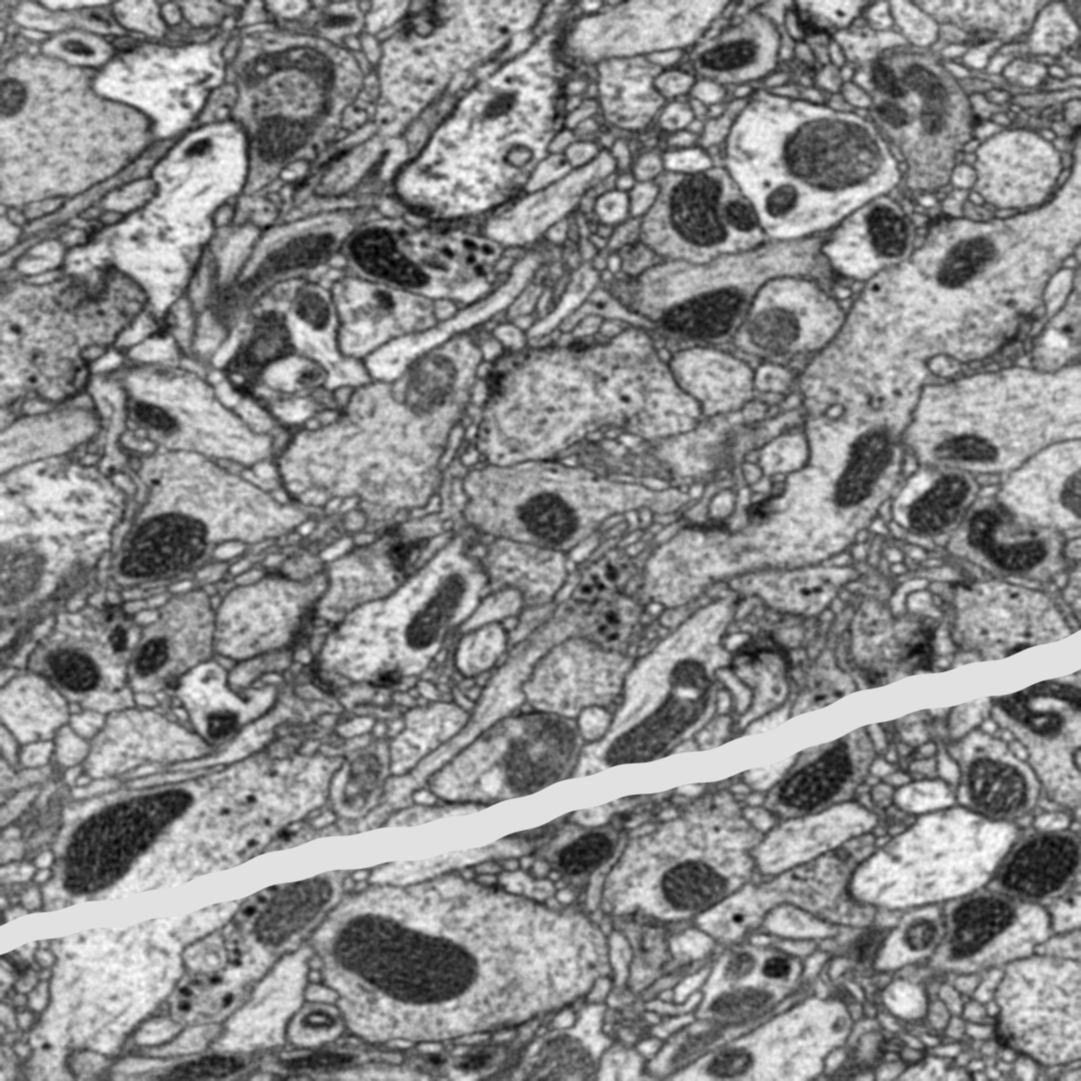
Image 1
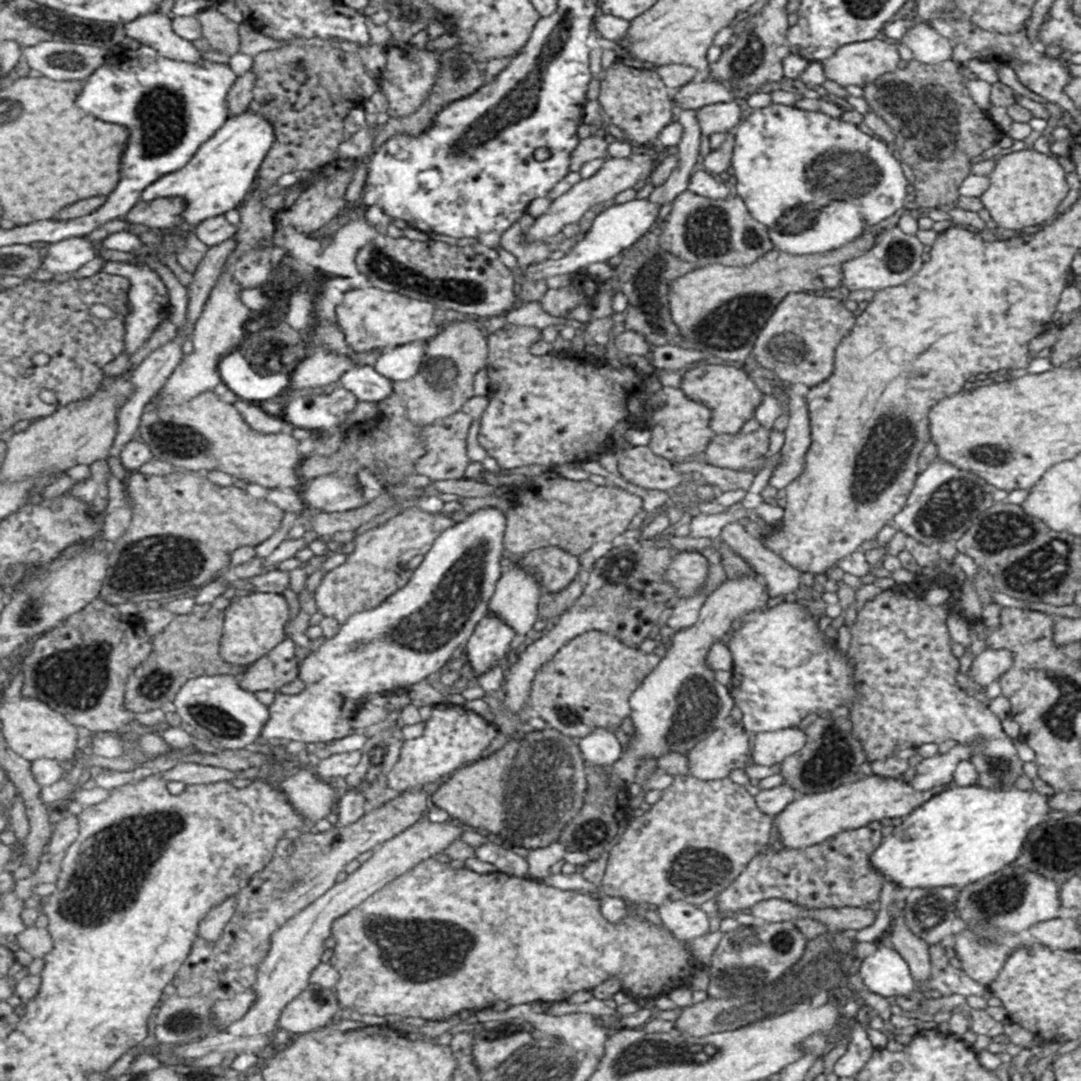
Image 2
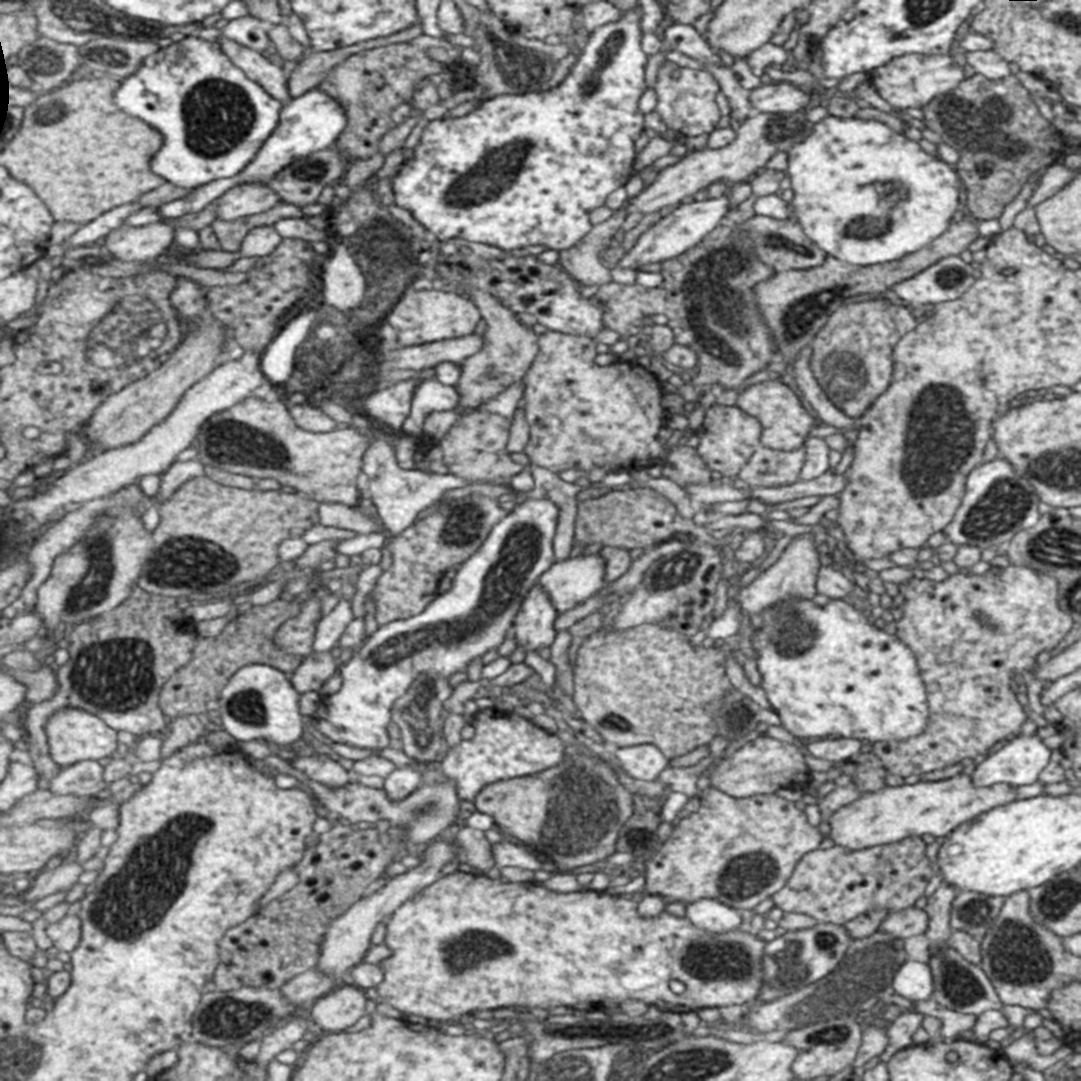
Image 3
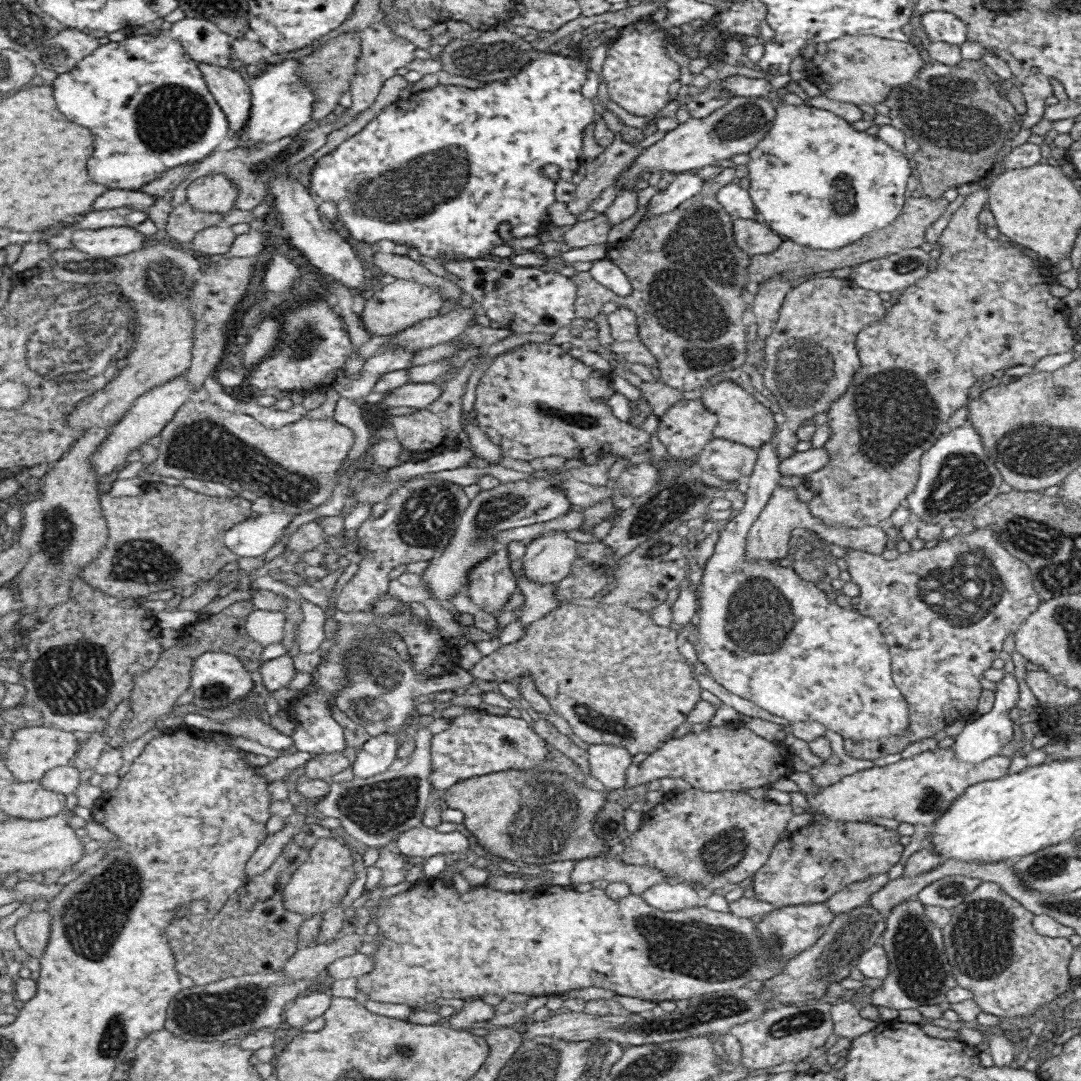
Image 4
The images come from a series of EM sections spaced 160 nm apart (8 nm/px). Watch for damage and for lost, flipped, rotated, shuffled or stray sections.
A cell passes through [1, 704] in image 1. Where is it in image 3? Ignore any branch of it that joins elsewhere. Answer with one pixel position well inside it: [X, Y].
[74, 735]

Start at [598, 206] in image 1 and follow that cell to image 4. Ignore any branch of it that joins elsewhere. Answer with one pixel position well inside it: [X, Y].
[685, 186]

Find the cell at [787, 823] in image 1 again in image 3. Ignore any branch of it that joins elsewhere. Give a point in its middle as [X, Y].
[895, 813]

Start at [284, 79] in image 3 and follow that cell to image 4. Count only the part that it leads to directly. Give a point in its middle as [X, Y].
[235, 94]

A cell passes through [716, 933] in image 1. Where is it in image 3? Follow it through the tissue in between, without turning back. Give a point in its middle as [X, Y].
[832, 886]

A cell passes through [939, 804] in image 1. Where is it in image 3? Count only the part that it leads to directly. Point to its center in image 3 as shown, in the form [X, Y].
[1018, 763]

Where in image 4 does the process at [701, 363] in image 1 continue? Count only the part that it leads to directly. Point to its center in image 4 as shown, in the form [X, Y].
[741, 419]

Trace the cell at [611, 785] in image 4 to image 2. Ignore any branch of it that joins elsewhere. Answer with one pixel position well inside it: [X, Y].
[601, 748]

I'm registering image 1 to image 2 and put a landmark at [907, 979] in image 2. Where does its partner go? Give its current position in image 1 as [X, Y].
[910, 991]

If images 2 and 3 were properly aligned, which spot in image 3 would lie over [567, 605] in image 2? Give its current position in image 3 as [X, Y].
[608, 613]

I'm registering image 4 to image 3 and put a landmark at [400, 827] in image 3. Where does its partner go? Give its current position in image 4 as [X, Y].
[363, 824]

